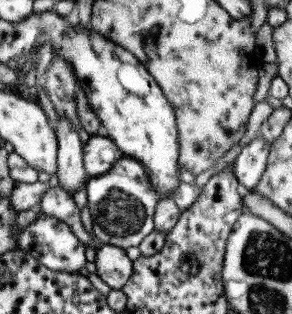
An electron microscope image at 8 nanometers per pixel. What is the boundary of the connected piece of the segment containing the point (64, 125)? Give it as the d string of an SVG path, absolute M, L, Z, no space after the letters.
M59 117L59 122L54 131L56 135L56 168L54 175L55 183L63 188L67 195L72 196L86 179L86 171L82 166L81 140L71 122L66 117Z

